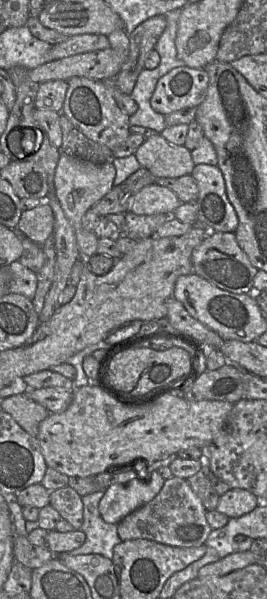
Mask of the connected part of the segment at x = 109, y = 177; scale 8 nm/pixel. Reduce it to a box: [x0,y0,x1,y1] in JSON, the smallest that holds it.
[54,154,116,259]

